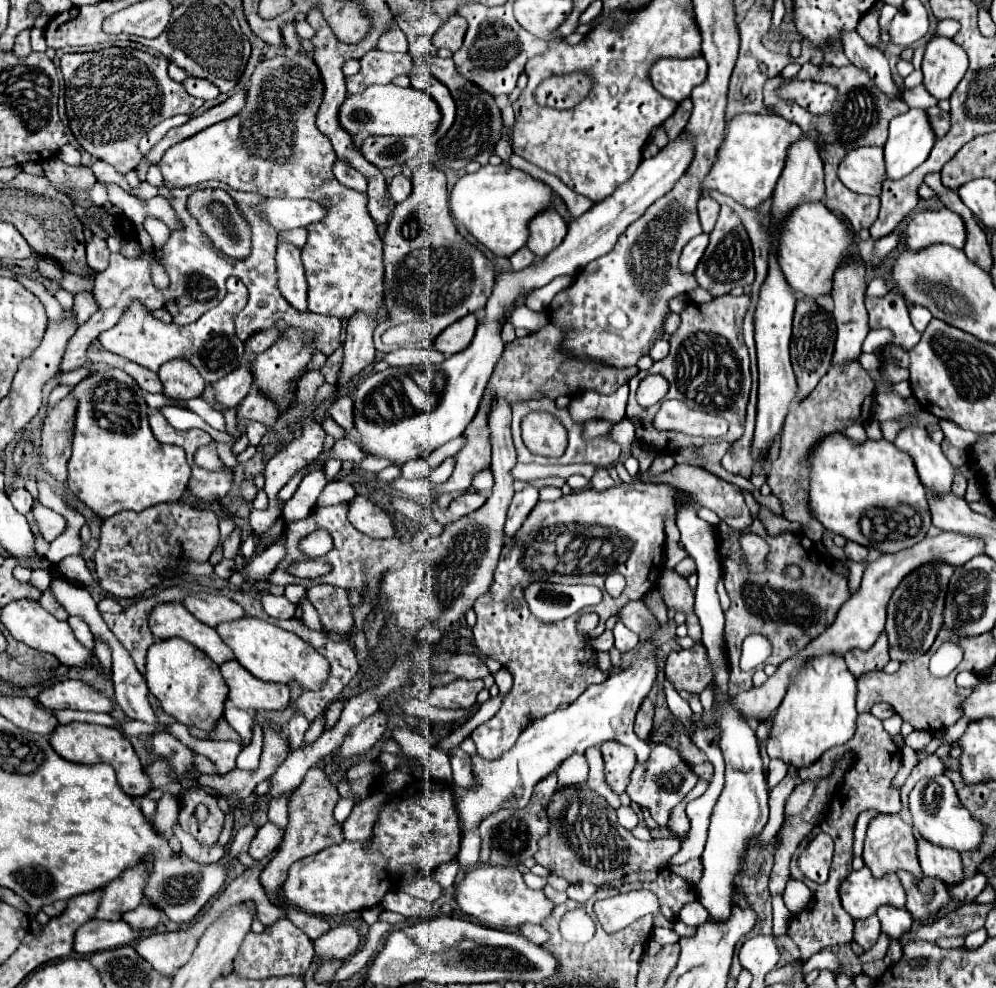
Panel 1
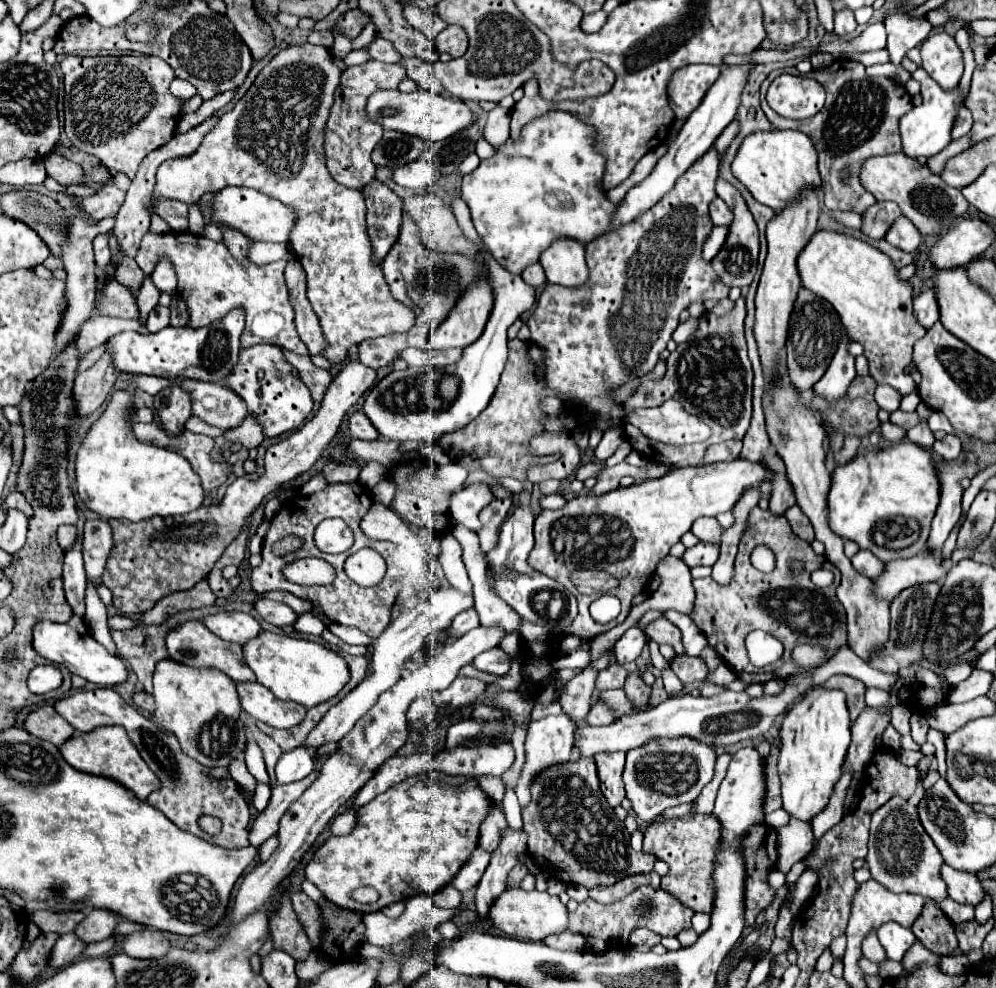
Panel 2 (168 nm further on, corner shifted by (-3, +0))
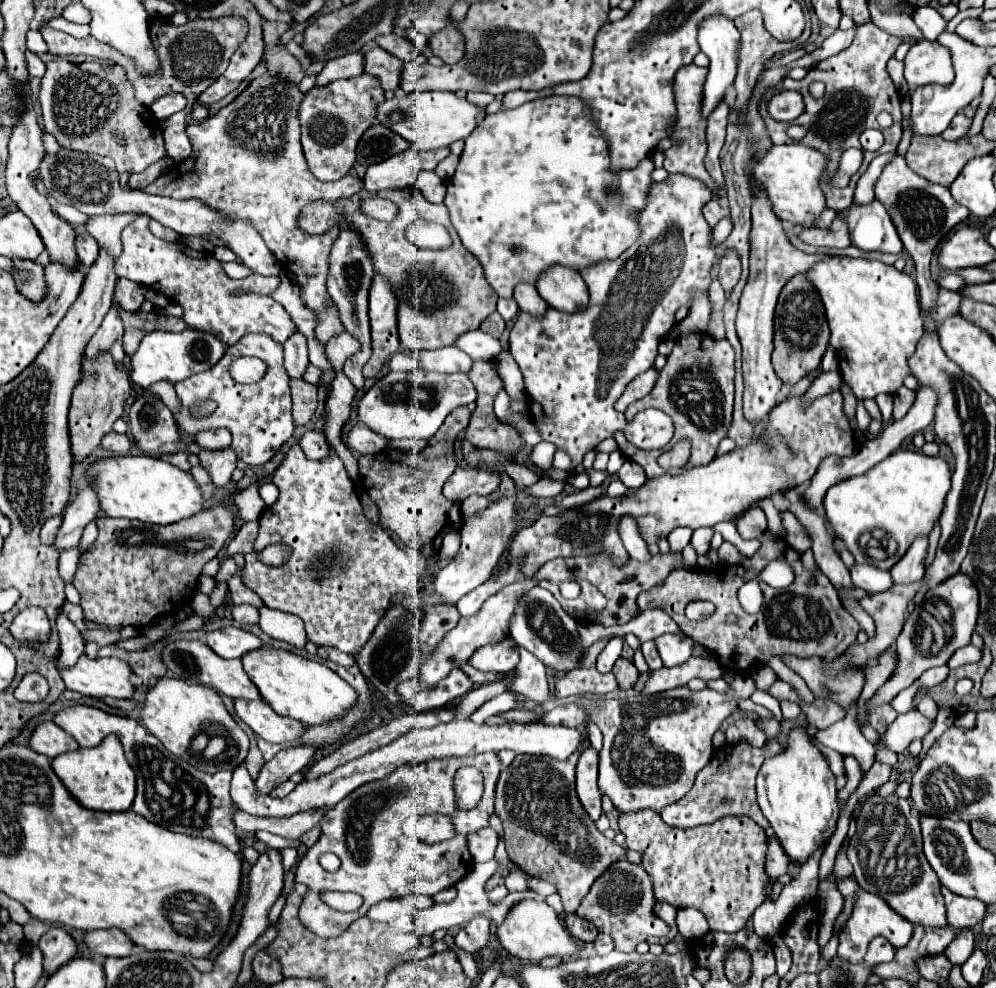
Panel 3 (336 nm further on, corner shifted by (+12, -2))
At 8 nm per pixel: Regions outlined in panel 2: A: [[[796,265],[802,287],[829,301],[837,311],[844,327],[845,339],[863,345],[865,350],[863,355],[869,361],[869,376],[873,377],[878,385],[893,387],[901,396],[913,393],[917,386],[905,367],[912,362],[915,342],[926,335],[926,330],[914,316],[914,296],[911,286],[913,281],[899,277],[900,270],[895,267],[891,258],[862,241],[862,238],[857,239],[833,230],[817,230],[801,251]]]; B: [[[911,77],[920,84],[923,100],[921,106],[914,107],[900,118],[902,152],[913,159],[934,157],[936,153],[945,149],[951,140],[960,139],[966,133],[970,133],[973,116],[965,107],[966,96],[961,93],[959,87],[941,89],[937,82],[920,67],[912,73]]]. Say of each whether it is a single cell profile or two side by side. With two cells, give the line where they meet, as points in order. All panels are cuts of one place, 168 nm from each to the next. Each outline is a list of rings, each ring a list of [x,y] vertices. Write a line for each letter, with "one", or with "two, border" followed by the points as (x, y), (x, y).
A: one
B: two, border (964, 106), (958, 110), (954, 123), (951, 126), (952, 139)

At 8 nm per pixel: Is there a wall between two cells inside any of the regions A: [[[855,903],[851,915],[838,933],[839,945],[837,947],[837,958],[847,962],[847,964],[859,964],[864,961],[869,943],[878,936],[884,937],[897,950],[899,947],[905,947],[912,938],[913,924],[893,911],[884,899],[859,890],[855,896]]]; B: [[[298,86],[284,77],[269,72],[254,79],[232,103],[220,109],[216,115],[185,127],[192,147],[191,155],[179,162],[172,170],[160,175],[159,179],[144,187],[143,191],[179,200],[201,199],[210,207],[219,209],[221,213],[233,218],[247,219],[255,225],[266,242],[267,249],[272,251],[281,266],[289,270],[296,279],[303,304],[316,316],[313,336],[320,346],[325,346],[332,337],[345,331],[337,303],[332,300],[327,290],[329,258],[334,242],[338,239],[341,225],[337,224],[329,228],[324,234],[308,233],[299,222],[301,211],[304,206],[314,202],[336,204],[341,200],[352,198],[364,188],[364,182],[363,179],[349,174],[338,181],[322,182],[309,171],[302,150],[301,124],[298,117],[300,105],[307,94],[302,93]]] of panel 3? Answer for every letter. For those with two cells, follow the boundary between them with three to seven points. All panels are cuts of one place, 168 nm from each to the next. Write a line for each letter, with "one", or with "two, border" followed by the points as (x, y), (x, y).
A: one
B: one

